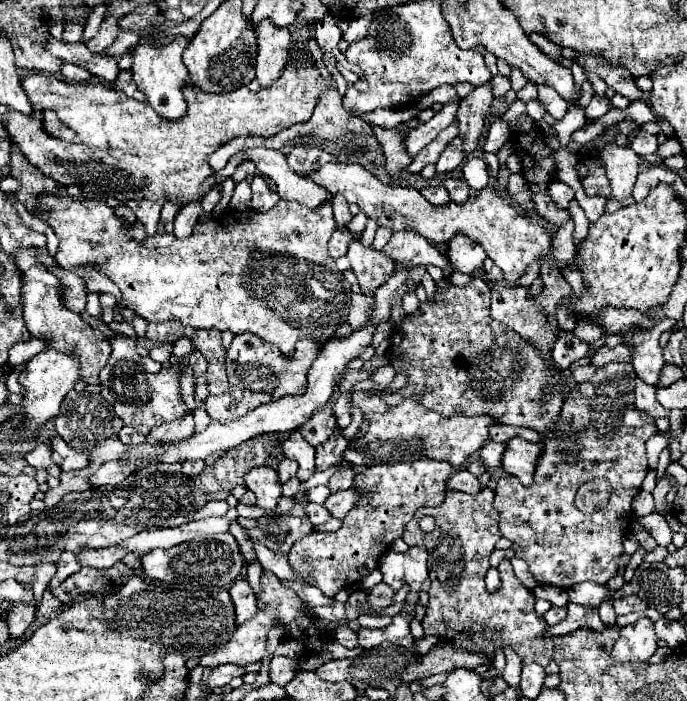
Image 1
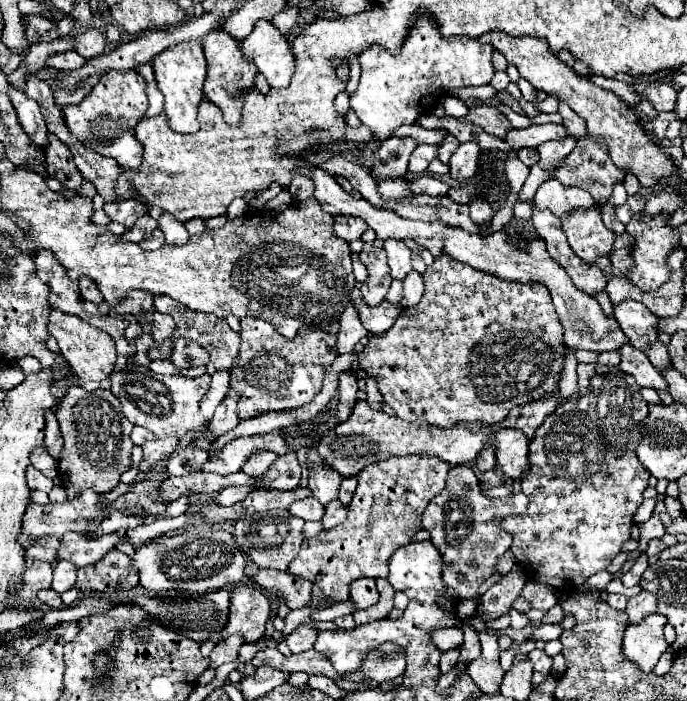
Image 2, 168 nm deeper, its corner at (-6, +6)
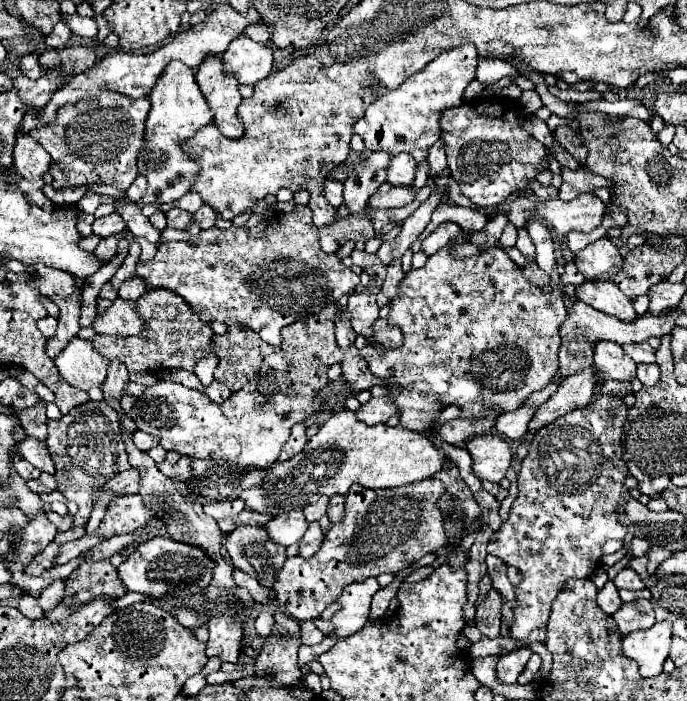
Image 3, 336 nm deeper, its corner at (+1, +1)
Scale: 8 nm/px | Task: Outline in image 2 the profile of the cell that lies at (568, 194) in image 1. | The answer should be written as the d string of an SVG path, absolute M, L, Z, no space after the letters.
M553 178L539 186L533 198L533 206L539 210L549 210L557 218L567 218L577 208L589 210L599 204L593 200L593 196L589 196L589 192L581 188L565 188L559 180Z

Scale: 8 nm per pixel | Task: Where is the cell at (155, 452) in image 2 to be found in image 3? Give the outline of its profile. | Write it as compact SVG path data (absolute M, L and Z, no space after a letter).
M130 467L128 471L124 471L124 473L118 473L112 481L108 481L104 487L98 487L96 491L94 491L94 499L98 499L100 497L100 493L102 491L114 491L116 495L126 495L126 493L138 493L138 489L140 489L140 471L138 469L134 469L134 467Z

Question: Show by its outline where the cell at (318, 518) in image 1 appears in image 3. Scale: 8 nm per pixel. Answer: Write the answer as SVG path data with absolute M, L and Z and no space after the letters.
M292 509L292 511L280 513L272 521L268 521L266 529L268 529L270 539L288 547L302 539L302 535L308 529L308 521L306 521L302 509Z

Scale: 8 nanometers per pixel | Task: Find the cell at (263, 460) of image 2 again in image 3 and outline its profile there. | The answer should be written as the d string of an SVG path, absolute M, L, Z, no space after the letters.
M158 381L152 387L146 387L144 393L138 397L134 403L130 417L136 421L136 427L148 435L154 435L160 439L160 445L168 451L178 451L182 455L192 455L198 459L216 459L216 461L230 461L242 473L248 469L268 469L270 463L278 459L278 453L282 445L290 437L290 427L296 423L302 423L310 413L318 411L320 405L316 403L316 391L312 391L308 385L292 385L288 389L288 395L276 393L270 399L260 397L252 385L246 385L244 389L232 393L222 405L214 403L206 393L188 389L180 383L168 383L168 381Z

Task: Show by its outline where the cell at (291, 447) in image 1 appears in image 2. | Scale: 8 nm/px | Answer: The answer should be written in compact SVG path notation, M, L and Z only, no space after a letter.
M311 446L311 450L309 450L309 472L313 472L309 476L309 488L311 488L313 496L323 506L329 504L331 500L337 500L341 476L337 476L337 472L333 472L331 468L321 468L321 460L317 460L315 446Z

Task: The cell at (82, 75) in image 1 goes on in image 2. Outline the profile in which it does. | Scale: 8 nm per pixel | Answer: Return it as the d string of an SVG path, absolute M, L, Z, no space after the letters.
M67 50L67 52L59 52L59 54L53 54L47 58L45 66L47 68L55 68L55 70L77 70L85 64L85 58L79 56L77 52L73 50Z

